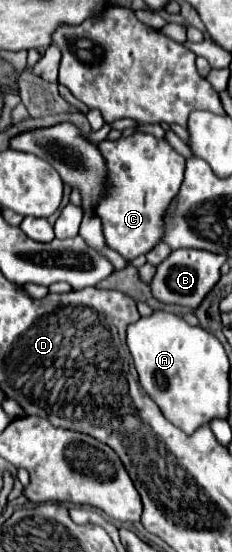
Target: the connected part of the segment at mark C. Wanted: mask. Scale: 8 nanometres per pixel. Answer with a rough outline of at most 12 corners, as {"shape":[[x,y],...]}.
{"shape":[[135,133],[97,147],[105,245],[133,261],[163,241],[185,159]]}

